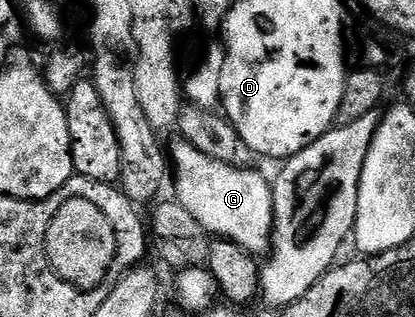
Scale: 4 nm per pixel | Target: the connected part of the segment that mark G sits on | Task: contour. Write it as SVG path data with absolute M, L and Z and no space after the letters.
M182 138L177 139L172 152L170 148L170 168L173 173L176 171L175 199L198 218L209 237L229 240L256 258L269 251L272 234L272 184L269 177L267 180L252 166L235 168L226 162L218 162Z

